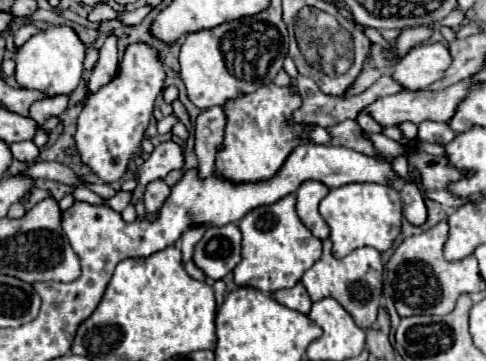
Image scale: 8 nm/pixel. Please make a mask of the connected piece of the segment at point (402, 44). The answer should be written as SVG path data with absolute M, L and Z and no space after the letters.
M432 25L430 27L414 27L414 29L404 29L402 35L398 37L398 57L406 55L414 45L426 41L432 35Z

